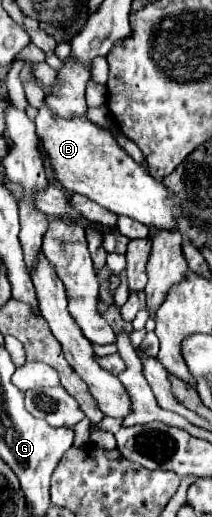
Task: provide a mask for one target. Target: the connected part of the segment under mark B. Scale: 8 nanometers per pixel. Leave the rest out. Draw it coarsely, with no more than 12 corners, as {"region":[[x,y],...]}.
{"region":[[44,103],[54,179],[148,227],[178,229],[170,191],[86,117]]}

